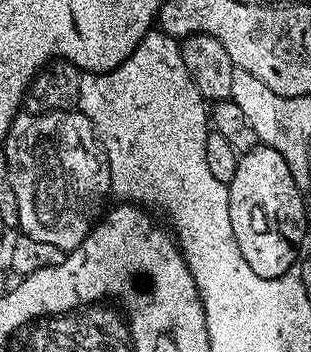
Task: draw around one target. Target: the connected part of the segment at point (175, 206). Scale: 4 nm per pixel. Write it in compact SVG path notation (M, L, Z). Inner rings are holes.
M153 29L122 65L103 73L81 74L78 110L91 119L101 148L108 156L111 194L120 198L117 200L143 205L157 212L165 211L174 238L184 252L186 265L192 271L220 271L220 263L236 263L238 247L228 247L228 231L232 227L228 185L218 181L206 166L210 111L204 95L186 69L186 61L182 61L177 36Z

